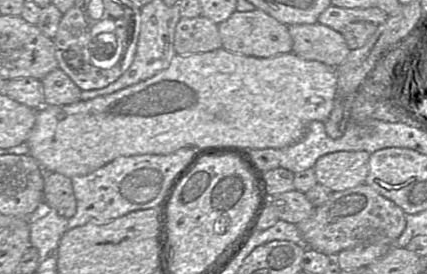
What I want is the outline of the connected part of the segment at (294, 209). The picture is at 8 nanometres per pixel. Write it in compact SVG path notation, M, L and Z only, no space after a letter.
M296 189L269 195L268 206L273 209L279 220L296 225L308 219L314 213L315 208L305 194Z

